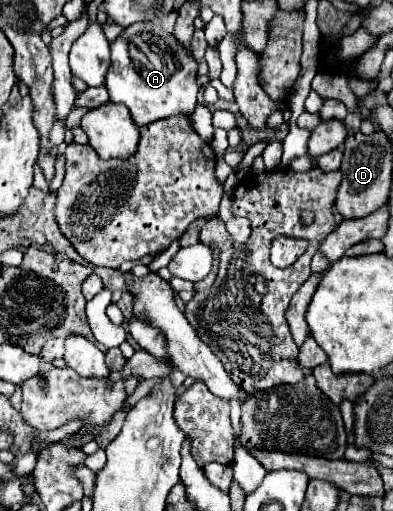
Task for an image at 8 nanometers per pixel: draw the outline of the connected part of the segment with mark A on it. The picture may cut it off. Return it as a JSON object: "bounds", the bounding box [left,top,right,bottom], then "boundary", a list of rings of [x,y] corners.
{"bounds":[105,22,199,126],"boundary":[[[139,22],[111,42],[111,66],[105,78],[109,100],[115,104],[125,104],[129,108],[135,126],[145,126],[171,116],[191,116],[197,102],[197,70],[199,64],[195,56],[175,40],[173,34],[153,26],[149,22]]]}

